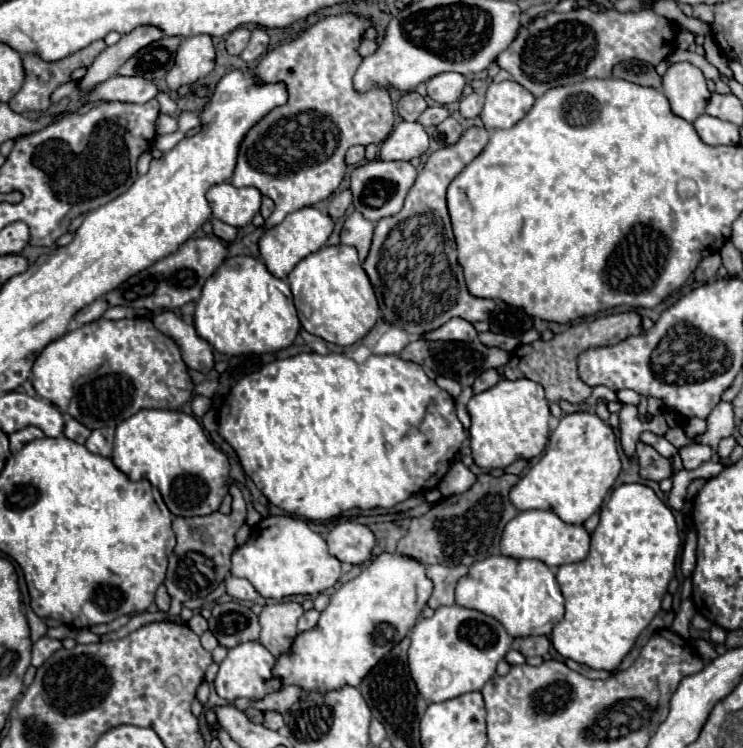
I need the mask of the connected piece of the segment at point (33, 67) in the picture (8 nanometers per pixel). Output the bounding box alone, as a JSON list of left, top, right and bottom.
[10,40,106,112]

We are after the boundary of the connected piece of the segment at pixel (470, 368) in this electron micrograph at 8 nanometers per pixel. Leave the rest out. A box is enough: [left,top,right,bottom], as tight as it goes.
[398,338,510,386]

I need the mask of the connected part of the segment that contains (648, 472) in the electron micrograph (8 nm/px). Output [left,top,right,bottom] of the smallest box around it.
[636,442,674,482]

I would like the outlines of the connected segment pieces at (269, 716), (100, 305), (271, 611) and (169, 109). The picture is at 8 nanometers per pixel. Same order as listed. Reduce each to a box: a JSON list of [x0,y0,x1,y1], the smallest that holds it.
[[264,712,284,730],[74,300,108,324],[260,602,304,658],[156,92,176,114]]

